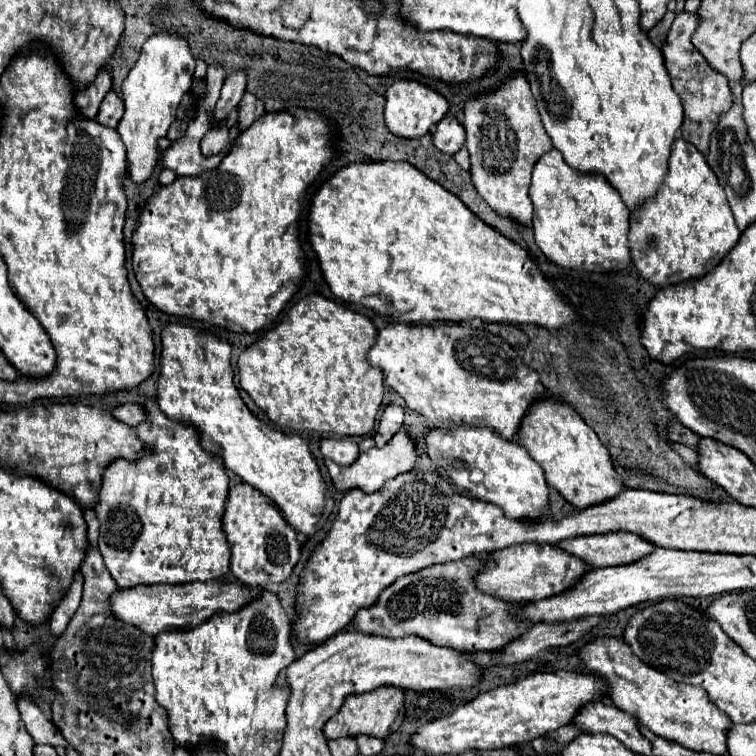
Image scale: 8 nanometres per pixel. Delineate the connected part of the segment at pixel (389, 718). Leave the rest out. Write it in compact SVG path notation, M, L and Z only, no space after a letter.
M378 687L364 695L350 695L346 697L342 709L324 725L326 739L340 739L340 737L354 737L358 733L372 735L372 737L388 737L392 727L396 725L396 717L400 719L404 713L404 693L398 687Z

